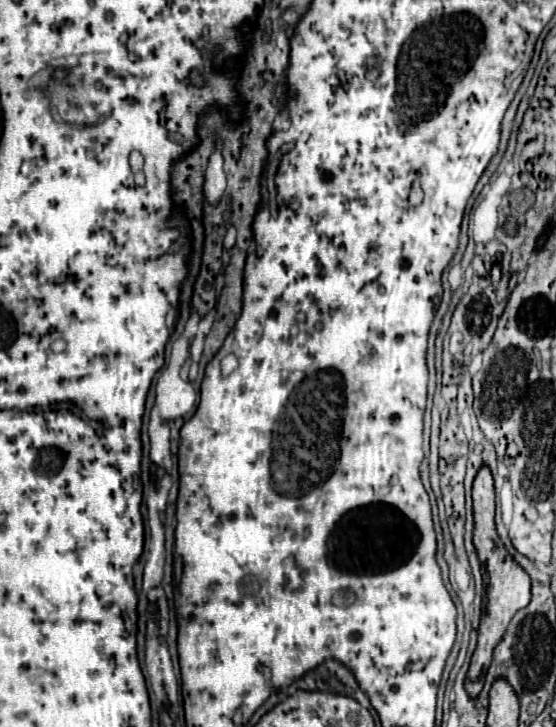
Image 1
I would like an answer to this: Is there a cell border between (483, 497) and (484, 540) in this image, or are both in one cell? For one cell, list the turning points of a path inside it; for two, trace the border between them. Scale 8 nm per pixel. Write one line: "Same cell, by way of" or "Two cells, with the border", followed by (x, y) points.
Same cell, by way of (485, 519)

